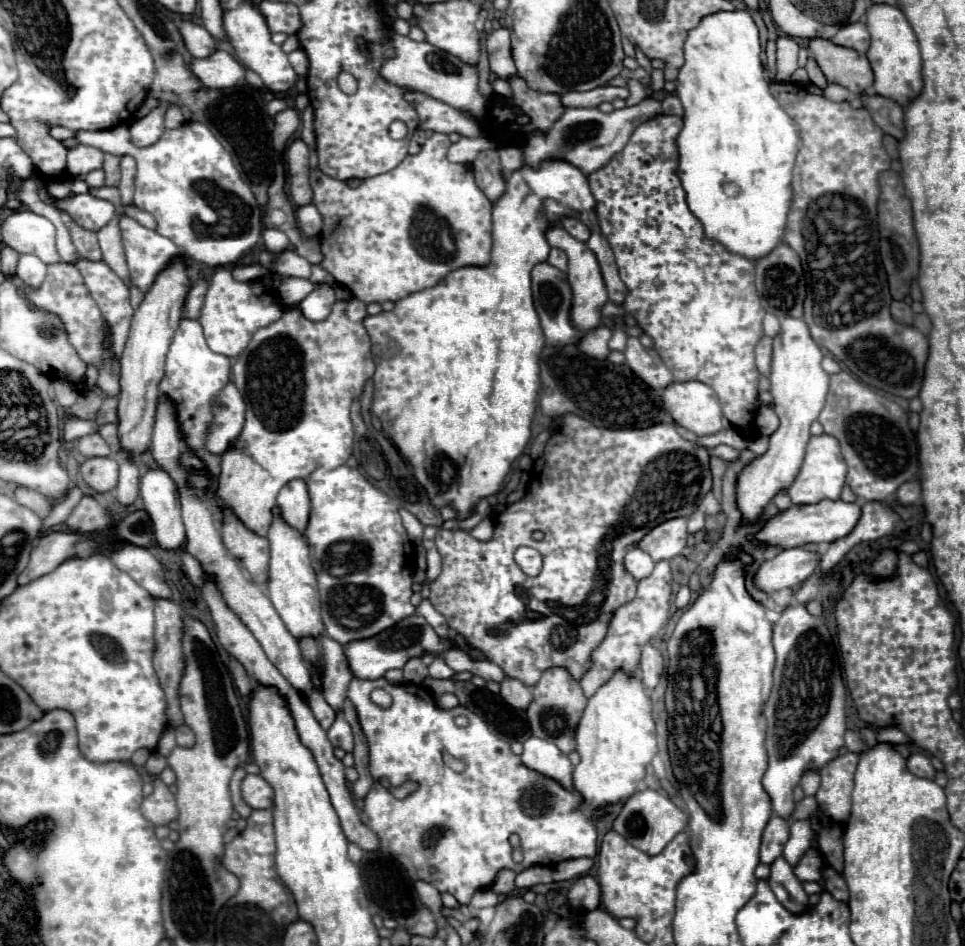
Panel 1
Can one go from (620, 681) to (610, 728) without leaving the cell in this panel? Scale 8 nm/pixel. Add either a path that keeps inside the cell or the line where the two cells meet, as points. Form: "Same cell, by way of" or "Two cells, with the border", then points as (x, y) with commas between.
Same cell, by way of (609, 719)

